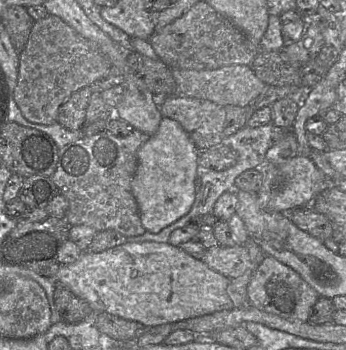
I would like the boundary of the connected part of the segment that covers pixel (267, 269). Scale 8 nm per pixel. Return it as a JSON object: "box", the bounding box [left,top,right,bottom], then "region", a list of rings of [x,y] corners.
{"box":[247,255,320,322],"region":[[[266,255],[247,286],[248,304],[290,321],[307,322],[312,306],[320,296],[292,268]]]}

